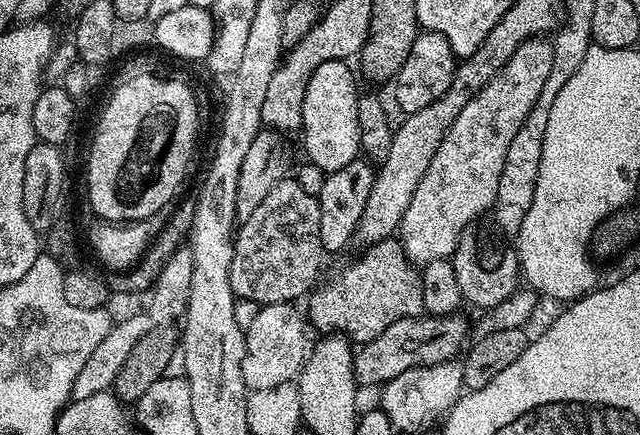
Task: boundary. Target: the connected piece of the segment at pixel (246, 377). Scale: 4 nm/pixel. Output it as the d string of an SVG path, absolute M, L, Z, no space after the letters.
M266 303L245 330L246 353L242 357L242 381L249 392L272 389L282 382L295 380L306 358L304 327L306 319L301 308L292 303Z

